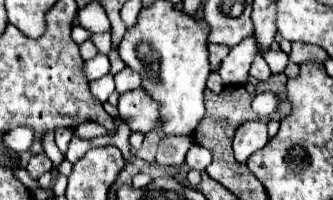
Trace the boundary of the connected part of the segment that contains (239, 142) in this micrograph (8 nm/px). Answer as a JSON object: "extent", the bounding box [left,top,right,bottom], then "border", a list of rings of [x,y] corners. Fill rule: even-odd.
{"extent":[233,121,269,163],"border":[[[249,121],[243,123],[233,139],[233,151],[235,151],[235,159],[245,163],[255,151],[263,149],[269,141],[267,135],[267,123],[265,121]]]}

